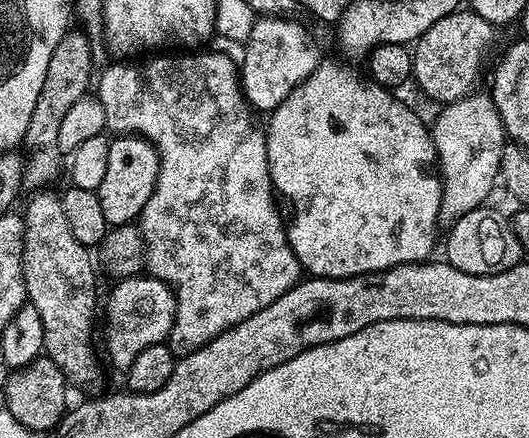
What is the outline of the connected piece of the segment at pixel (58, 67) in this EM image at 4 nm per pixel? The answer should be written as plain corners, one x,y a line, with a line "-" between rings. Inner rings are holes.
69,31
58,43
58,47
54,47
54,55
50,55
50,67
46,67
46,79
42,83
38,103
34,107
31,129
26,137
27,144
32,144
32,149
36,152
32,157
32,162
29,160
26,165
26,177
29,182
52,177
59,169
61,172
62,152
56,145
59,123
64,113
89,92
88,84
91,81
93,84
92,45
88,42
86,34

